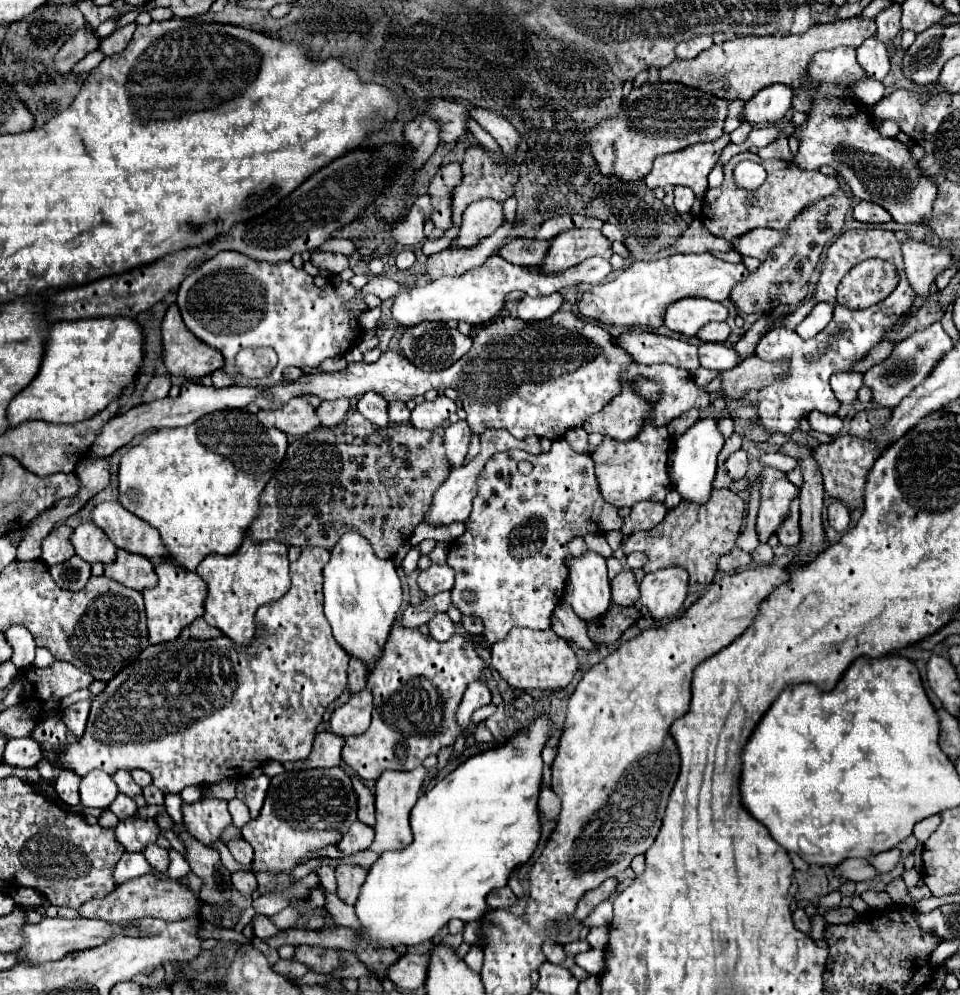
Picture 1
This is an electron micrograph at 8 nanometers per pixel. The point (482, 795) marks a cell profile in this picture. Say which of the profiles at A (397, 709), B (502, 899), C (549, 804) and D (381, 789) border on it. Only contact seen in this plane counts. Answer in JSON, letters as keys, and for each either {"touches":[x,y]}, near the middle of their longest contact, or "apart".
{"A":"apart","B":{"touches":[491,892]},"C":{"touches":[538,801]},"D":{"touches":[410,826]}}

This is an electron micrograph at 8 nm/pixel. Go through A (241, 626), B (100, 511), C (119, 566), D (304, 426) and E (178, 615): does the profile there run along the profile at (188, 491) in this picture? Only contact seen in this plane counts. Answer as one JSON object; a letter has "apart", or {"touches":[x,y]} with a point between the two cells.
{"A":{"touches":[221,554]},"B":{"touches":[148,524]},"C":"apart","D":{"touches":[271,427]},"E":{"touches":[180,565]}}

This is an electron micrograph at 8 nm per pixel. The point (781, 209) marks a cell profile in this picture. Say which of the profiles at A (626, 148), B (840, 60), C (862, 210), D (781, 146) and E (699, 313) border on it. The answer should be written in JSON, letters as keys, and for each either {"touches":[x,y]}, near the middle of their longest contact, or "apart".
{"A":"apart","B":{"touches":[802,167]},"C":"apart","D":{"touches":[773,159]},"E":"apart"}

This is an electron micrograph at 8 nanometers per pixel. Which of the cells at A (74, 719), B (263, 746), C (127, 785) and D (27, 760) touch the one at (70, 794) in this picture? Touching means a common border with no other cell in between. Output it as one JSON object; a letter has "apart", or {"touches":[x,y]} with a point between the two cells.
{"A":"apart","B":{"touches":[72,773]},"C":"apart","D":"apart"}

